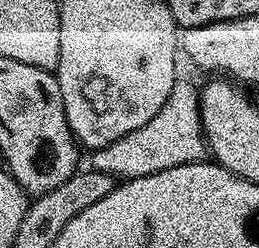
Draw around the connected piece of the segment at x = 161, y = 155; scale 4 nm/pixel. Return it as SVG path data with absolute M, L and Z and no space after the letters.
M183 79L176 80L165 105L145 126L130 132L119 140L94 150L90 168L110 173L121 179L141 178L145 175L190 164L198 164L207 155L206 137L200 119L200 90Z

